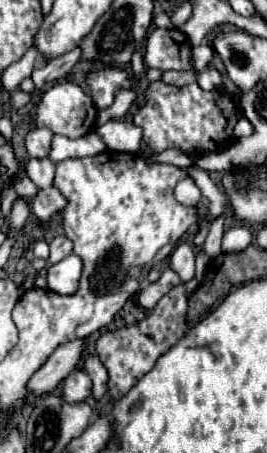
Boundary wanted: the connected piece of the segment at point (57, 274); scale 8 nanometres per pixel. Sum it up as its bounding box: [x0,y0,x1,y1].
[47,254,81,294]

